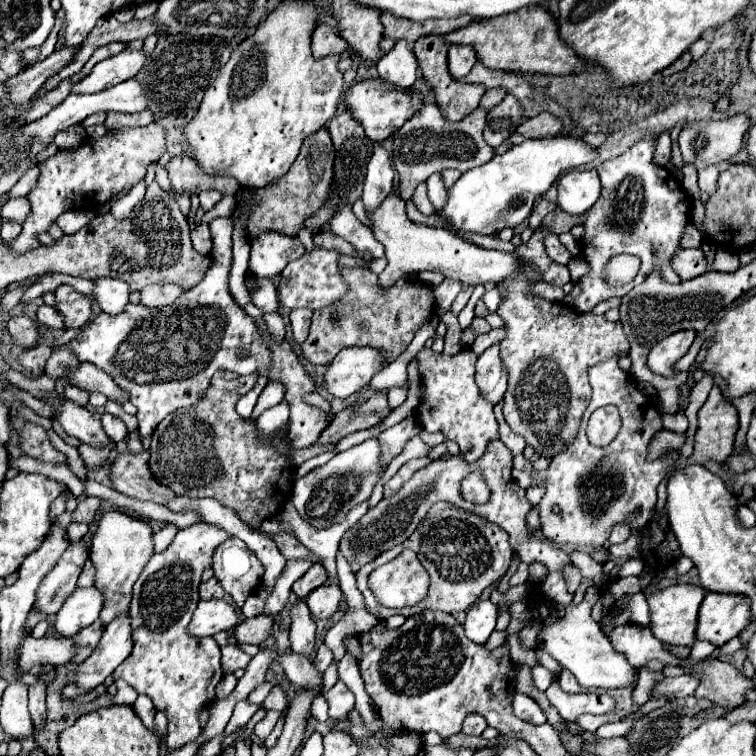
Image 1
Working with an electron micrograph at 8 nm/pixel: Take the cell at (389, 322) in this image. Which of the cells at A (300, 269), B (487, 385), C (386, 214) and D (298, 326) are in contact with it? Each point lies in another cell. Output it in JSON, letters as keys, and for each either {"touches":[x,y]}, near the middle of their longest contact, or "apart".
{"A":{"touches":[341,298]},"B":"apart","C":{"touches":[391,286]},"D":{"touches":[309,327]}}

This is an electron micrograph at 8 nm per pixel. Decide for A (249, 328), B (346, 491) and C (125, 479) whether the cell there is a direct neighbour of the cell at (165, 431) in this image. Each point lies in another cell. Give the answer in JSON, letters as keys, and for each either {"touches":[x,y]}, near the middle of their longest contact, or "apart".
{"A":{"touches":[206,394]},"B":{"touches":[292,490]},"C":{"touches":[156,479]}}

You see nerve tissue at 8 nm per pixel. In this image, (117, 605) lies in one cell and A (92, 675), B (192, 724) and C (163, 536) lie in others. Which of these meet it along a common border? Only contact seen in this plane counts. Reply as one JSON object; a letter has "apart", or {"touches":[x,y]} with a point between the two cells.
{"A":{"touches":[115,618]},"B":{"touches":[137,579]},"C":{"touches":[152,543]}}

